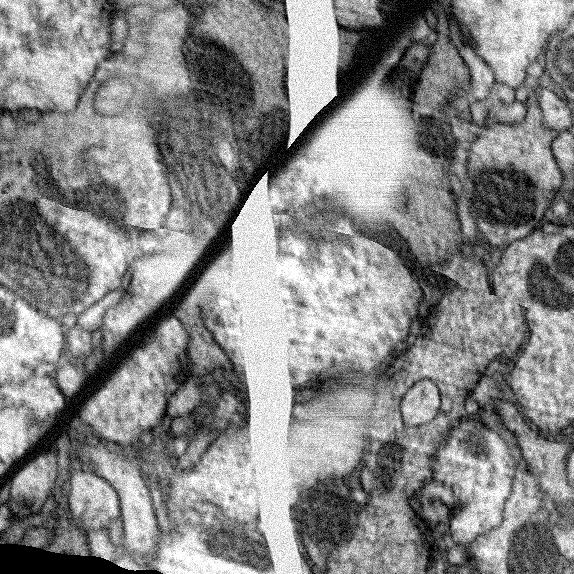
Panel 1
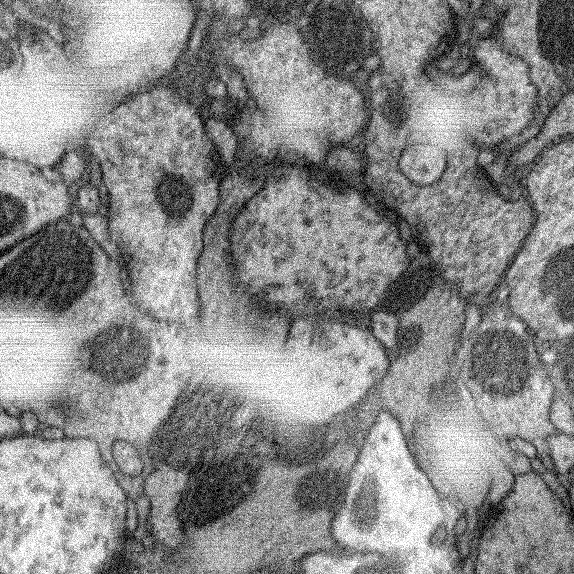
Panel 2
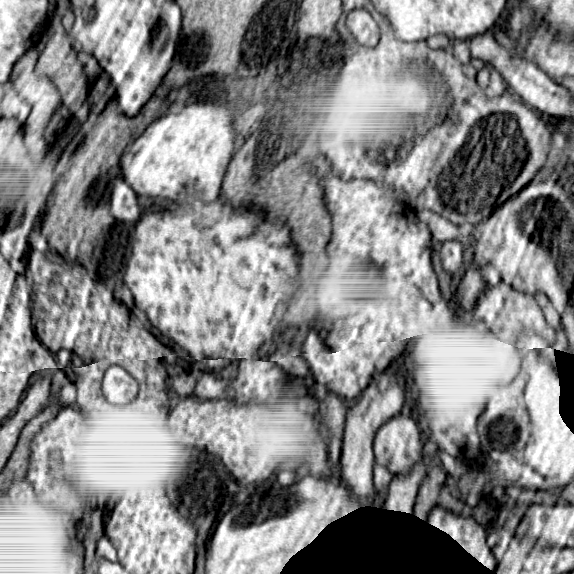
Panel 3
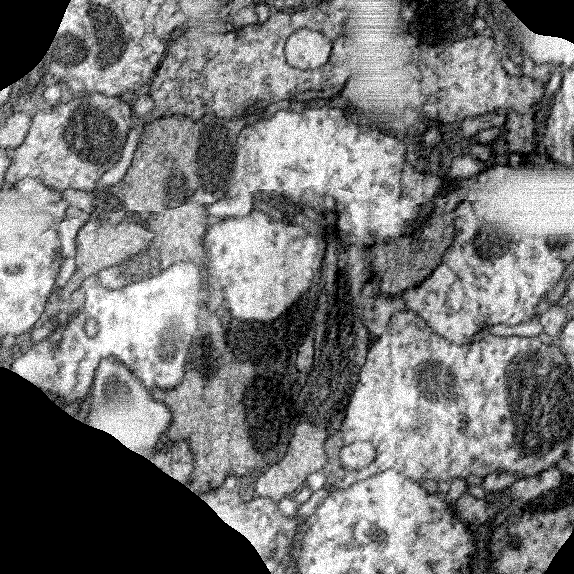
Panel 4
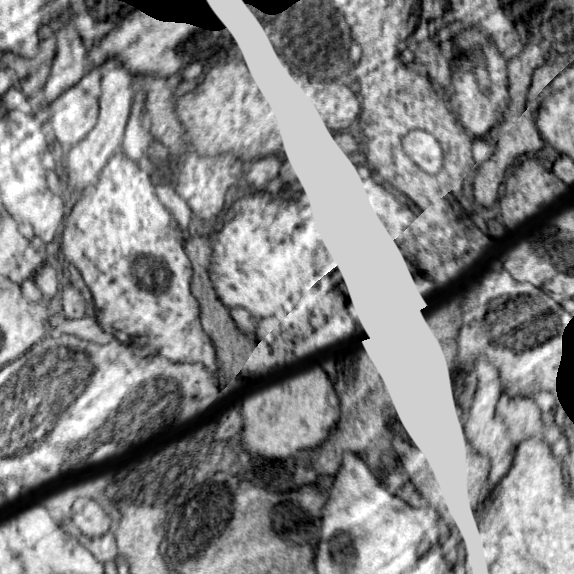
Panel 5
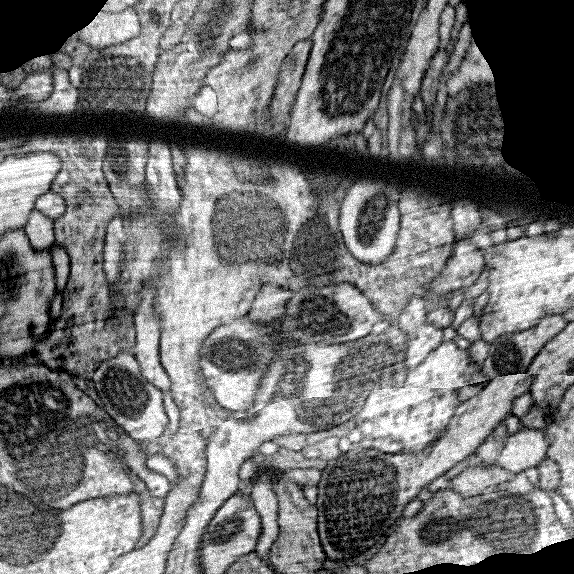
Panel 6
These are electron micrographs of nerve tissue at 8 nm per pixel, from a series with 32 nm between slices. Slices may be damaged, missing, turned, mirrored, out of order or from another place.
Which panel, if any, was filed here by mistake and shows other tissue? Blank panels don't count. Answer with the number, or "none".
6

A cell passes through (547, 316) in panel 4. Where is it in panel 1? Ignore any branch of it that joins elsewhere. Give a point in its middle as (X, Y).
(80, 343)

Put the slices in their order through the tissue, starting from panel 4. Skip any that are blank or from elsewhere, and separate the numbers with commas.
4, 1, 2, 3, 5

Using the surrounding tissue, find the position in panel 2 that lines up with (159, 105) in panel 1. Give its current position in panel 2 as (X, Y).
(165, 455)

